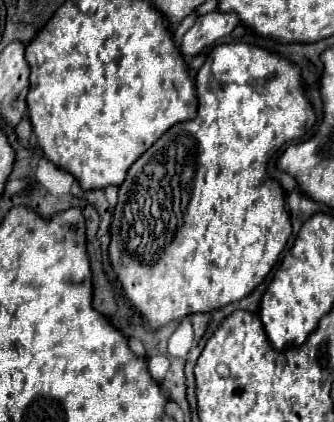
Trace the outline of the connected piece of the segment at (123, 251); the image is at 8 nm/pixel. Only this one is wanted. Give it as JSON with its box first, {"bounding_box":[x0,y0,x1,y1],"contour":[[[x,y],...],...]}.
{"bounding_box":[110,44,316,330],"contour":[[[218,44],[218,46],[214,46],[208,52],[206,62],[202,64],[202,68],[196,74],[196,96],[198,96],[198,116],[194,120],[174,124],[128,168],[126,180],[120,186],[120,200],[114,208],[112,226],[110,226],[112,266],[118,274],[118,280],[124,288],[124,294],[140,310],[140,314],[150,322],[150,326],[154,330],[172,322],[172,320],[178,320],[178,318],[184,318],[184,316],[190,316],[196,312],[210,312],[210,310],[216,310],[216,308],[226,306],[230,302],[242,300],[268,276],[268,272],[276,264],[276,260],[278,260],[280,252],[284,250],[284,244],[292,232],[288,212],[286,212],[286,202],[284,202],[284,190],[282,190],[280,182],[276,182],[274,178],[268,178],[268,172],[266,172],[268,160],[286,142],[304,136],[316,124],[316,112],[306,96],[300,68],[294,62],[290,62],[288,58],[284,58],[272,50],[260,48],[260,46],[250,46],[250,44]]]}

